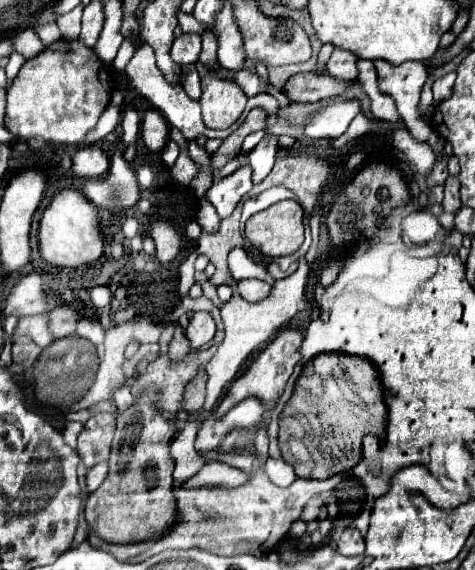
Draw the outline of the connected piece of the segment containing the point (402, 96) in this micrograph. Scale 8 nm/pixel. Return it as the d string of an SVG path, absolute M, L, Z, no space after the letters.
M375 61L377 69L377 83L381 93L391 95L395 99L397 111L407 123L413 139L427 141L433 130L422 117L419 117L417 105L421 97L423 83L427 79L427 67L421 61L407 61L401 65L391 65L387 61Z

